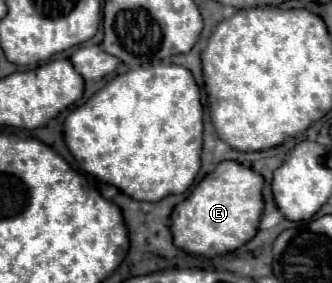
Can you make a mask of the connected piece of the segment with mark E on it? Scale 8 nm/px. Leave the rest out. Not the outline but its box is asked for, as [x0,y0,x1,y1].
[173,161,263,257]

